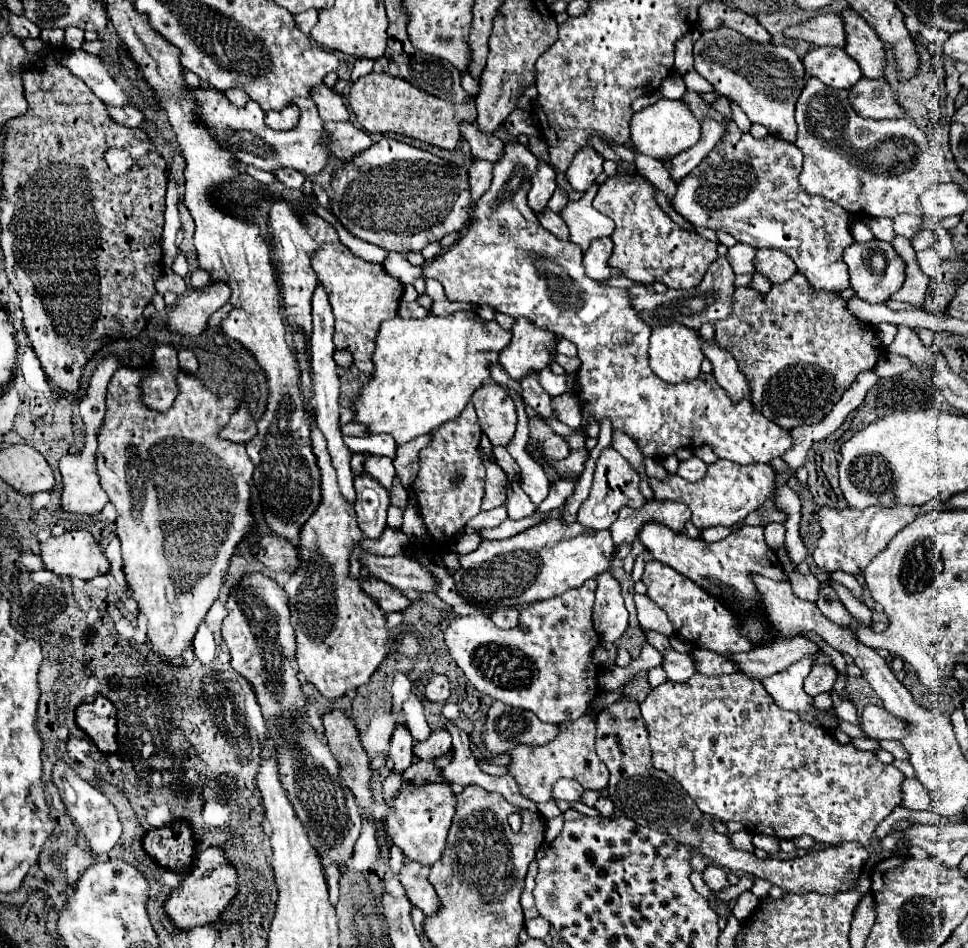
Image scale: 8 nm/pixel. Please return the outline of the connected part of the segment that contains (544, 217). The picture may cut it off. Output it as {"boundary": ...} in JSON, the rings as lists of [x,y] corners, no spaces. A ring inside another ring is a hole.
{"boundary":[[[546,208],[542,214],[538,214],[538,220],[540,220],[540,224],[542,224],[548,232],[552,232],[554,236],[558,236],[558,238],[562,238],[562,240],[568,240],[568,238],[570,238],[570,232],[568,232],[568,228],[566,228],[566,222],[564,222],[556,212],[552,212],[550,208]]]}

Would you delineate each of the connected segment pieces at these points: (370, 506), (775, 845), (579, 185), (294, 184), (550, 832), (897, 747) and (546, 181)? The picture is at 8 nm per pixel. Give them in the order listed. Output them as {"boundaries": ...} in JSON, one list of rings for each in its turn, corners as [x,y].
{"boundaries":[[[[366,470],[354,476],[354,488],[354,510],[358,516],[358,526],[368,538],[378,538],[386,526],[386,510],[390,506],[388,490]]],[[[754,834],[754,846],[760,850],[766,850],[770,856],[780,852],[780,840],[774,836],[762,836],[762,834]]],[[[586,146],[574,156],[570,168],[566,170],[566,178],[574,190],[584,192],[596,180],[596,176],[602,174],[602,164],[602,154],[598,154],[592,146]]],[[[280,168],[280,170],[276,170],[274,174],[276,174],[276,178],[278,178],[284,186],[294,188],[294,190],[300,190],[302,184],[306,182],[306,176],[302,176],[300,172],[292,172],[290,168]]],[[[562,816],[546,820],[546,826],[548,826],[548,830],[546,830],[546,844],[552,844],[552,840],[554,840],[554,838],[558,836],[558,832],[562,830],[562,824],[564,824],[564,818],[562,818]]],[[[882,740],[880,742],[882,750],[888,750],[896,760],[908,760],[910,754],[906,752],[906,748],[902,746],[902,742],[894,742],[894,740]]],[[[540,160],[540,166],[538,166],[538,172],[536,176],[532,178],[532,188],[528,192],[528,206],[538,214],[542,212],[542,208],[546,208],[548,200],[552,198],[556,190],[556,182],[554,182],[554,172],[550,170],[550,164],[548,162],[542,162]]]]}

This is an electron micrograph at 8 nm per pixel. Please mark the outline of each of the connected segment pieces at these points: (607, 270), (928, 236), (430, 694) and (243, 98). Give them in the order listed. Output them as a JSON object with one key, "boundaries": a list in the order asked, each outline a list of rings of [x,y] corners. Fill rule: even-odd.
{"boundaries":[[[[610,238],[592,240],[590,248],[584,252],[586,276],[594,276],[594,278],[618,278],[618,272],[614,272],[614,268],[610,268],[610,264],[608,264],[612,248],[614,248],[614,244],[612,244]]],[[[922,230],[914,235],[914,238],[911,240],[911,245],[918,252],[933,247],[935,241],[935,235],[932,231]]],[[[434,676],[428,686],[426,686],[426,698],[430,702],[438,702],[438,704],[444,704],[448,698],[450,698],[450,682],[446,676]]],[[[230,88],[230,90],[226,90],[224,92],[226,94],[226,98],[234,104],[234,106],[246,106],[246,102],[250,102],[250,96],[244,92],[244,90],[240,90],[240,88]]]]}

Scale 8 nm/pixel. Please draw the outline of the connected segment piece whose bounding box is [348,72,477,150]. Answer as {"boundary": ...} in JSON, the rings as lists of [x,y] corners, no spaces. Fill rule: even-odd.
{"boundary":[[[370,72],[368,76],[362,76],[356,82],[352,82],[350,90],[348,90],[348,108],[354,110],[356,120],[364,130],[368,130],[372,134],[404,134],[404,136],[418,138],[418,140],[424,140],[428,144],[434,144],[434,146],[440,146],[446,150],[454,150],[458,146],[458,140],[460,140],[458,122],[460,120],[470,120],[470,122],[476,120],[477,112],[474,108],[474,100],[476,98],[470,96],[470,100],[466,100],[466,104],[450,104],[448,100],[436,98],[436,96],[412,86],[410,82],[406,82],[402,78],[394,78],[386,72]]]}

